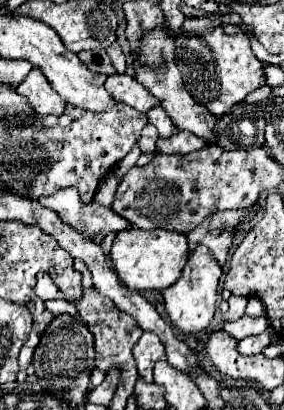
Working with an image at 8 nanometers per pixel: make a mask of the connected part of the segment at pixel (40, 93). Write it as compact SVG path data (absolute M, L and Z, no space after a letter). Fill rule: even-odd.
M33 67L25 81L17 87L17 93L27 97L39 115L61 115L65 109L65 99L51 89L49 81L37 67Z

